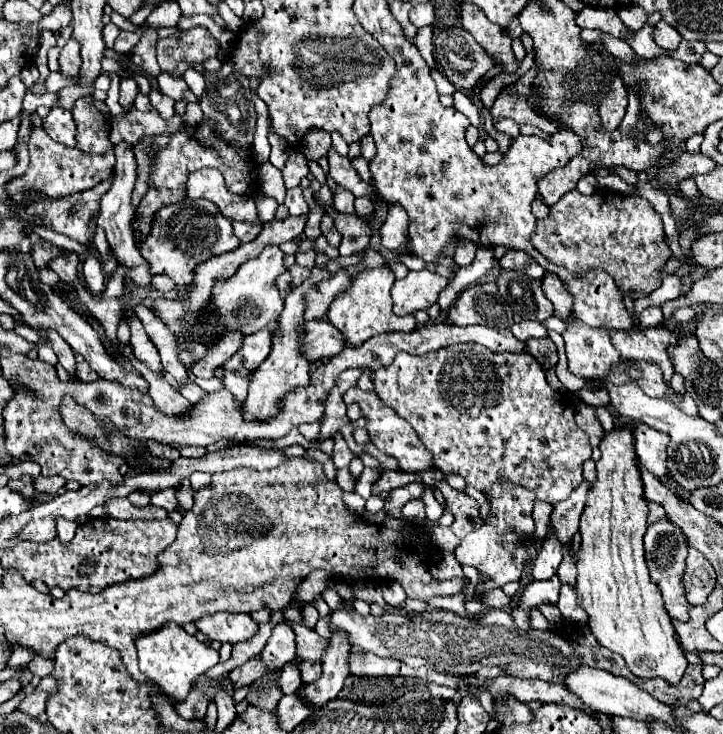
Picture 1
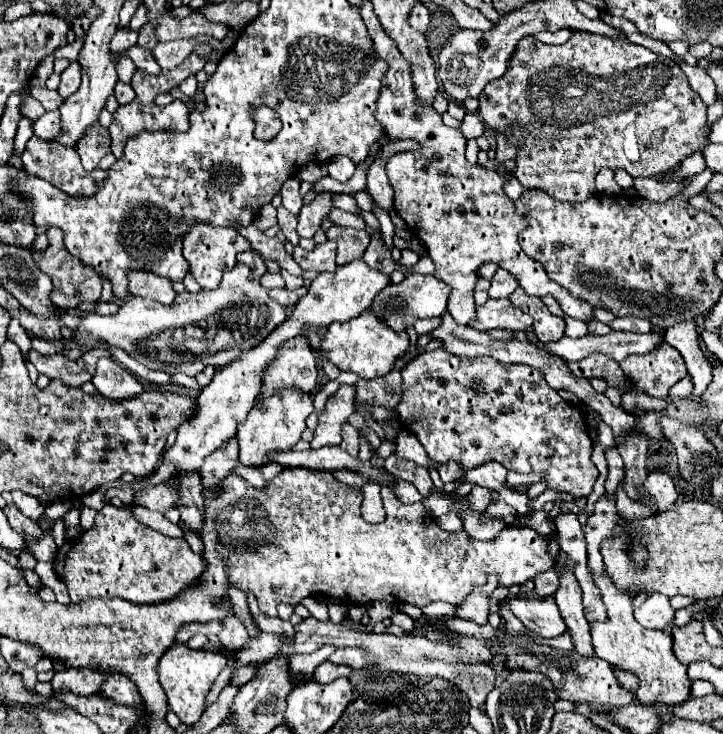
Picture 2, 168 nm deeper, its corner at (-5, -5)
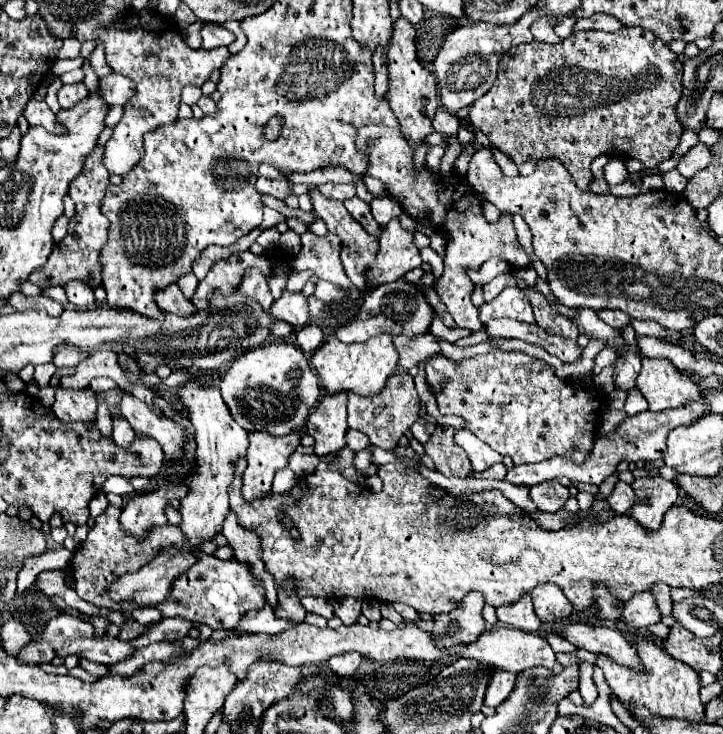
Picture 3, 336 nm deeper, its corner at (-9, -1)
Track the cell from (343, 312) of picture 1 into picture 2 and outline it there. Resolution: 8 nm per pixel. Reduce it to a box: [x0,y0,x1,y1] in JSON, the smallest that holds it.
[320,312,408,380]

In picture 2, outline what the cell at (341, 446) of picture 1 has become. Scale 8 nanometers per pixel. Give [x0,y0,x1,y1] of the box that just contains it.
[342,424,360,456]

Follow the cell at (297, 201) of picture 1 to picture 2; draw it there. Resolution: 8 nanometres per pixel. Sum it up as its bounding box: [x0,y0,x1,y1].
[280,178,302,216]

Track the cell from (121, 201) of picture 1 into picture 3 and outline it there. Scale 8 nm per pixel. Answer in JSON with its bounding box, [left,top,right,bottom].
[154,284,196,316]

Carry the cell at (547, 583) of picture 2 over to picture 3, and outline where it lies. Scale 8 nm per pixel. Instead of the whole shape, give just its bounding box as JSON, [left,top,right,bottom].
[530,584,572,622]

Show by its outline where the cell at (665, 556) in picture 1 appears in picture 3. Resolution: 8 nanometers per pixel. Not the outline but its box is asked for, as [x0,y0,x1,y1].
[622,592,662,628]

